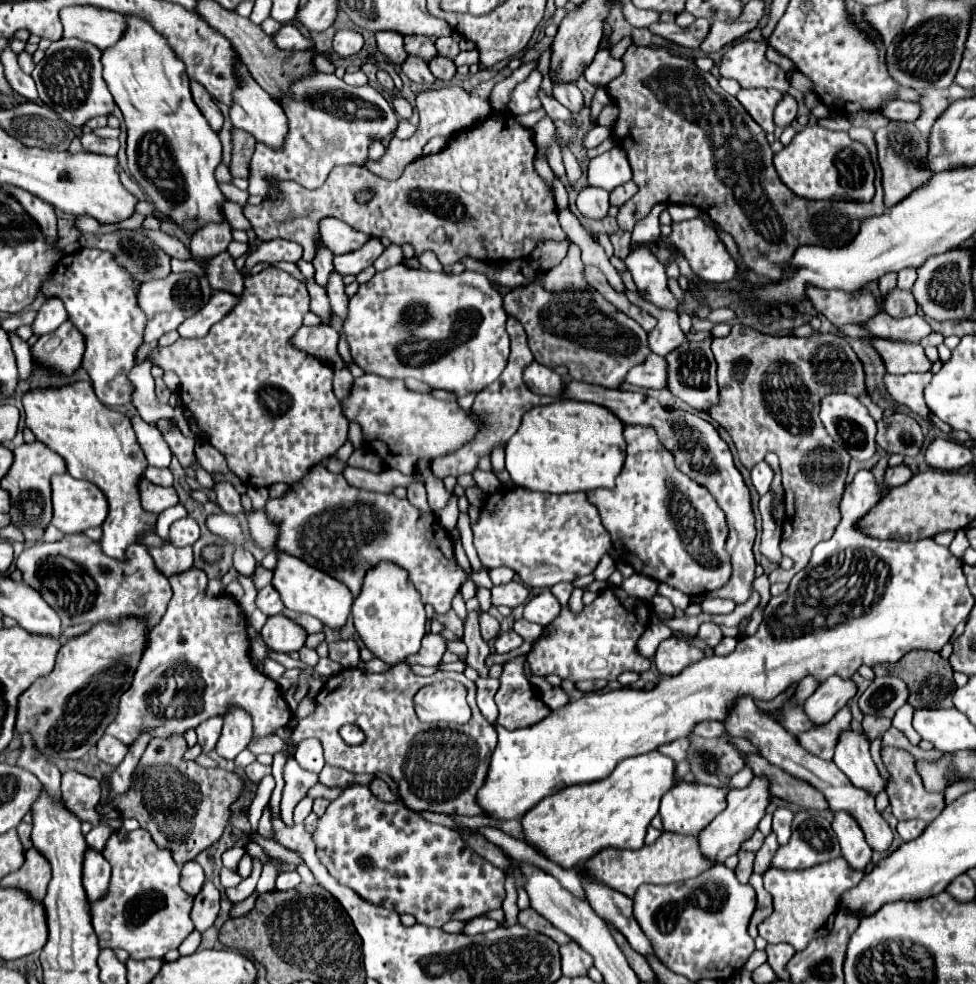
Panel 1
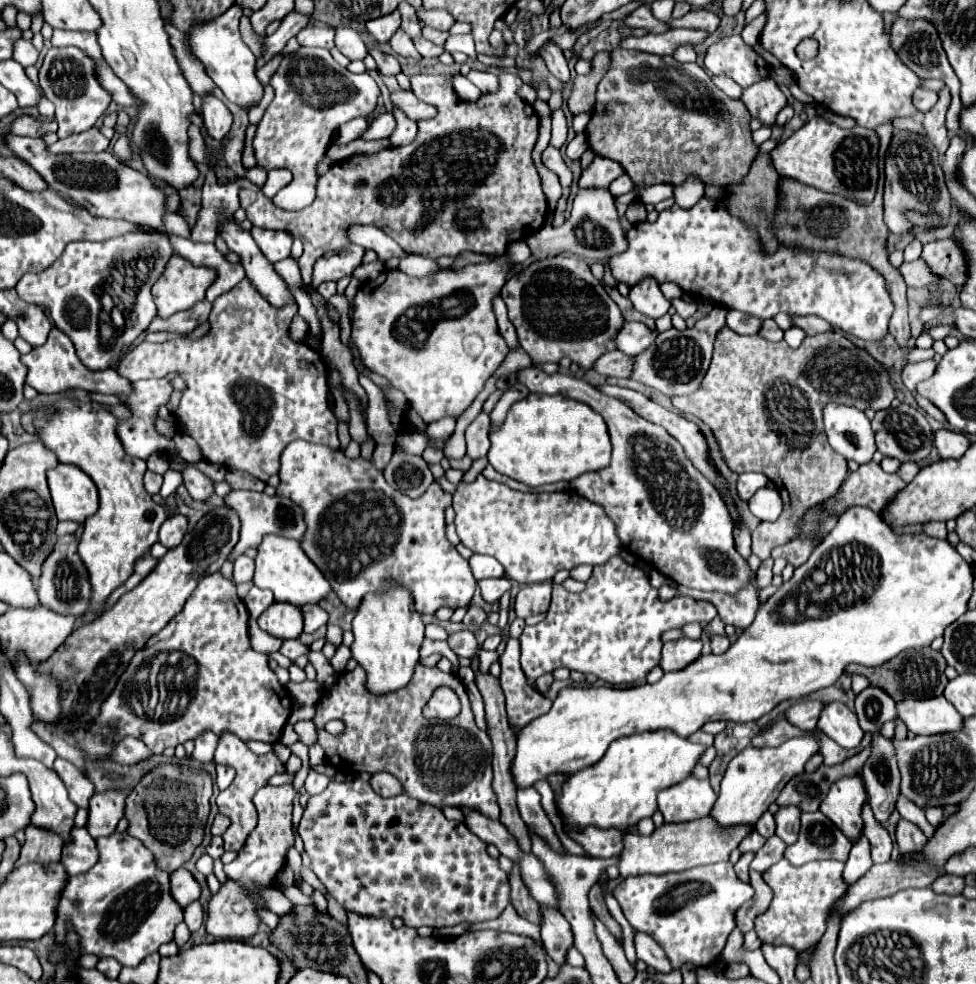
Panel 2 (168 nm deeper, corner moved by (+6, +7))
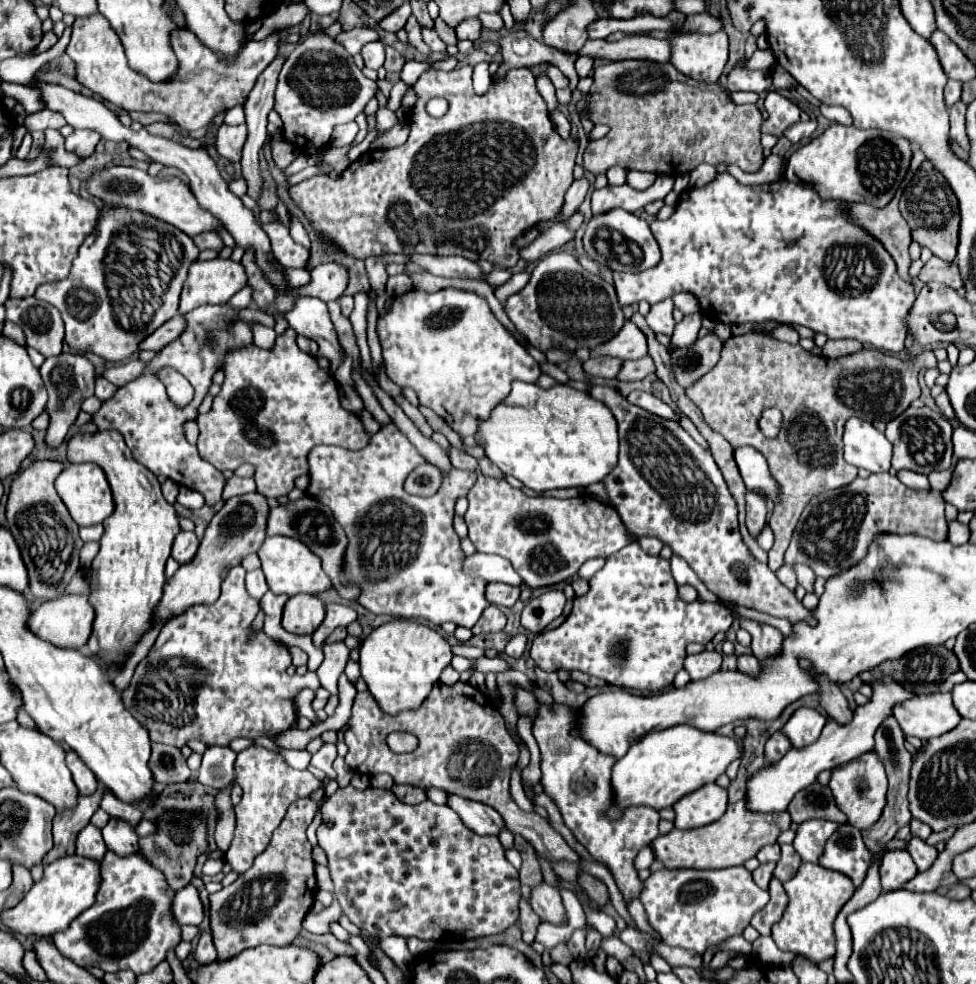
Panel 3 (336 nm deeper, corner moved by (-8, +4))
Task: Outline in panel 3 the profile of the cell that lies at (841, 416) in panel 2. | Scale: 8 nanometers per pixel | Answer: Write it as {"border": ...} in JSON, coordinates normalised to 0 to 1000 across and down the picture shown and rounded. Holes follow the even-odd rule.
{"border":[[[869,425],[865,431],[865,467],[877,476],[891,480],[908,480],[913,476],[915,453],[910,445],[889,427]]]}

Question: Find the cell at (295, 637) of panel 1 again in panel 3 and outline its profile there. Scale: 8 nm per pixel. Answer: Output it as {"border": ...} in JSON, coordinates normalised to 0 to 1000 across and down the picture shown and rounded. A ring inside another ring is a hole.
{"border":[[[301,606],[293,612],[291,624],[289,624],[289,638],[303,644],[303,646],[316,646],[322,644],[322,640],[332,630],[332,614],[328,608],[318,606]]]}

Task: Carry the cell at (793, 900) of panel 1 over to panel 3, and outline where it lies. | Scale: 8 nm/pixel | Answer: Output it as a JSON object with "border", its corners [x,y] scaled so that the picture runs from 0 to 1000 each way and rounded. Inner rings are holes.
{"border":[[[822,876],[816,890],[803,896],[803,904],[809,913],[803,931],[791,941],[791,953],[799,965],[824,970],[832,978],[842,978],[855,972],[855,933],[867,915],[875,909],[877,900],[863,886],[846,884],[840,878]]]}

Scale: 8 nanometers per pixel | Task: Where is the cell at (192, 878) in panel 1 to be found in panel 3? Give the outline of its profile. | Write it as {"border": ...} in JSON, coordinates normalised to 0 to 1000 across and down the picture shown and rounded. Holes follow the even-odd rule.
{"border":[[[197,898],[182,904],[178,913],[178,933],[182,939],[197,941],[203,941],[209,935],[209,919],[205,915],[205,907]]]}

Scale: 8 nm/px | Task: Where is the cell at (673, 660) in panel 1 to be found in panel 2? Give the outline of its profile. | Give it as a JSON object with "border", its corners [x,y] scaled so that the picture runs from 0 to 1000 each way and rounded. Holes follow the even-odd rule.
{"border":[[[697,649],[697,651],[686,651],[680,653],[678,660],[678,672],[676,678],[680,682],[697,682],[709,672],[713,672],[719,664],[719,651],[711,649]]]}

